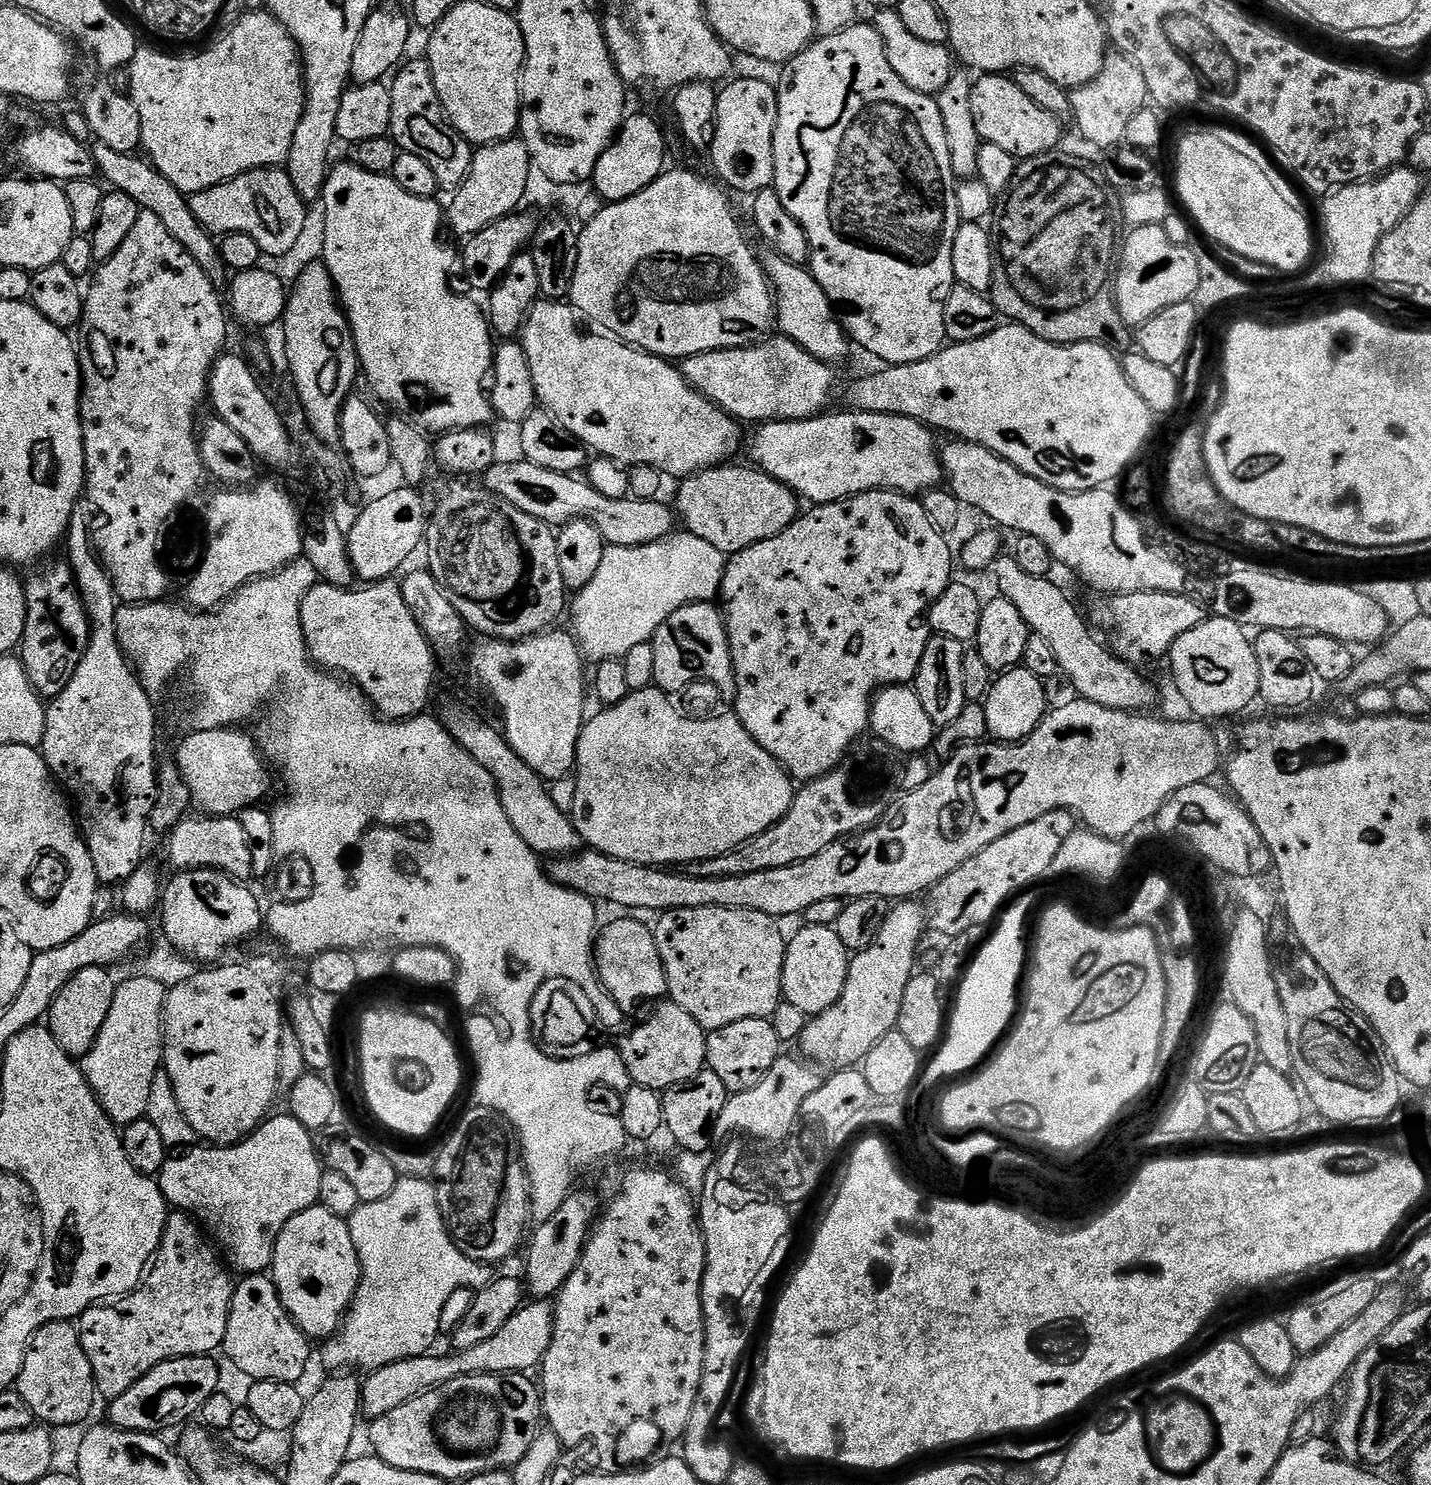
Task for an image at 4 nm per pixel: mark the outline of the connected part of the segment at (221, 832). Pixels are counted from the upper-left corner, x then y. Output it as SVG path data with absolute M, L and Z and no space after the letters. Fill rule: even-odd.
M205 815L204 820L186 818L173 832L166 837L168 843L168 860L173 869L214 868L217 872L225 872L241 882L252 876L250 866L250 846L246 842L246 833L242 831L239 819L230 816Z

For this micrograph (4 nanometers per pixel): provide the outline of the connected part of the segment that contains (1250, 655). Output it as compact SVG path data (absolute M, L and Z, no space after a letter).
M1213 615L1205 618L1201 624L1194 626L1194 630L1186 630L1182 638L1172 643L1170 661L1172 660L1172 680L1180 691L1182 699L1188 703L1188 708L1193 717L1204 722L1212 720L1224 720L1227 716L1236 716L1244 712L1252 703L1257 703L1260 694L1260 683L1258 682L1258 658L1253 641L1248 640L1249 633L1243 627L1230 618L1222 618Z

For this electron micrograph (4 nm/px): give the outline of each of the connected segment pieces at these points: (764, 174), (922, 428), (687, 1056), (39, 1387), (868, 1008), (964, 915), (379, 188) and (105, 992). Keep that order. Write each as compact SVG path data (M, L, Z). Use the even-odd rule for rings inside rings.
M735 80L725 83L718 92L716 122L710 136L712 164L721 176L719 179L733 193L755 194L773 187L776 178L774 130L778 122L778 98L776 88L764 80Z
M829 411L809 420L769 420L753 427L756 429L748 440L748 456L752 459L749 461L770 478L786 485L801 501L812 500L808 502L813 505L833 504L864 492L899 492L916 498L941 487L945 479L944 466L940 463L938 443L932 437L935 436L933 429L909 416L843 411Z
M660 1002L653 1008L656 1009L652 1017L645 1024L638 1025L624 1041L619 1041L618 1047L633 1084L663 1093L665 1088L686 1082L686 1078L694 1078L694 1074L705 1071L708 1037L704 1028L698 1026L682 1006Z
M55 1320L39 1328L34 1334L34 1338L28 1343L28 1352L24 1356L22 1370L14 1388L15 1391L22 1394L23 1400L29 1404L30 1410L36 1415L36 1419L41 1425L56 1429L82 1423L91 1414L96 1400L98 1401L98 1393L96 1379L90 1366L90 1358L86 1358L86 1350L82 1350L79 1327L67 1320Z
M920 902L897 903L889 911L882 930L878 930L878 938L849 959L846 986L842 986L838 1002L830 1010L811 1017L804 1027L798 1047L805 1057L815 1058L821 1065L829 1064L832 1070L852 1070L868 1057L876 1043L896 1028L902 994L906 994L906 986L917 971L916 951L924 936L924 924L926 928L925 905L923 908L916 903Z
M1051 812L1042 814L1042 818L1034 818L1034 822L1026 822L1026 826L1018 826L1018 830L1010 830L1010 834L1006 834L1006 838L998 838L998 842L990 842L986 850L974 854L970 862L962 862L962 866L958 866L954 874L942 878L942 882L938 882L936 887L931 889L931 927L933 924L944 938L951 938L960 936L964 932L977 930L976 928L982 927L983 924L991 925L997 919L1001 909L1005 907L1004 902L1014 892L1030 887L1035 880L1040 880L1044 875L1052 872L1052 863L1054 858L1058 858L1058 850L1062 850L1062 842L1066 842L1066 838L1070 838L1070 834L1077 831L1077 828L1078 821L1071 812Z
M345 162L331 169L328 180L324 184L324 256L322 263L328 267L328 273L332 275L332 280L336 284L338 299L346 309L348 325L352 328L352 337L356 343L356 353L360 359L363 379L368 379L370 387L376 391L376 396L384 404L389 404L392 408L397 408L401 417L407 418L417 428L425 433L443 434L458 428L478 428L488 426L494 420L492 402L489 393L486 391L485 381L489 379L492 370L492 358L494 355L494 333L489 325L488 318L483 307L480 308L472 300L467 300L464 296L452 292L448 285L448 275L452 272L452 263L457 263L458 256L452 253L452 248L448 244L440 241L440 224L445 223L446 216L436 205L435 199L414 198L414 194L406 194L398 182L394 182L391 175L379 176L370 174L362 170L358 165Z
M107 968L78 970L78 974L74 974L66 986L62 986L58 998L54 998L46 1017L46 1027L68 1056L82 1058L95 1046L102 1022L106 1022L106 1014L110 1014L110 1006L114 1006L118 980L112 974Z

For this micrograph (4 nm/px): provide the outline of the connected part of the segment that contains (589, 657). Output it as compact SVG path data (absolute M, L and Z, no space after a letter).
M687 530L677 531L675 534L659 540L653 544L643 544L627 548L626 546L605 547L602 554L602 566L598 566L598 574L586 582L586 586L575 593L570 600L570 616L572 612L571 635L576 637L581 653L588 662L601 660L618 660L634 646L649 643L652 635L678 610L687 604L707 604L715 601L720 595L726 553L718 550L718 546L710 546L706 538L698 538Z

